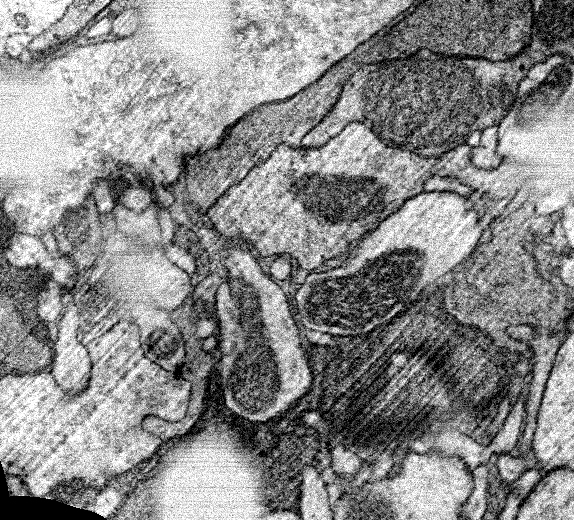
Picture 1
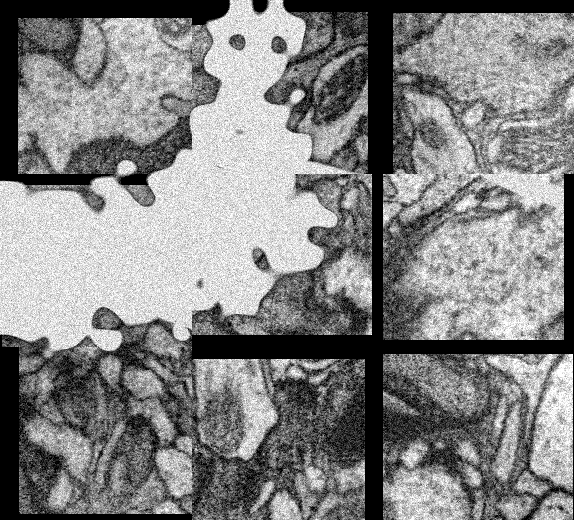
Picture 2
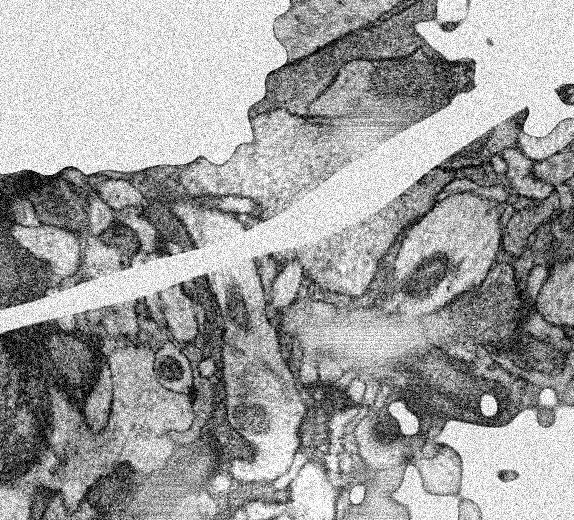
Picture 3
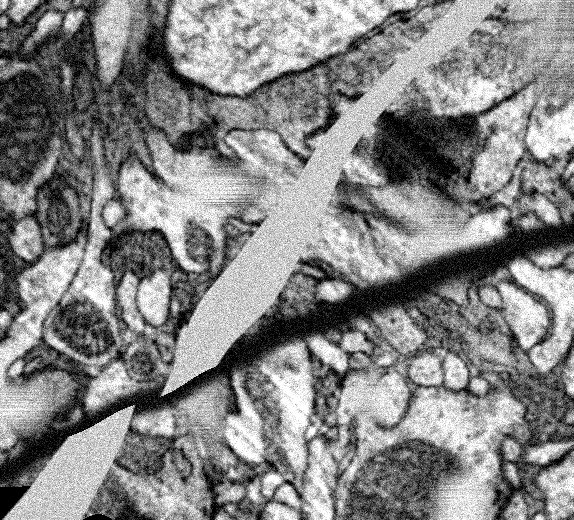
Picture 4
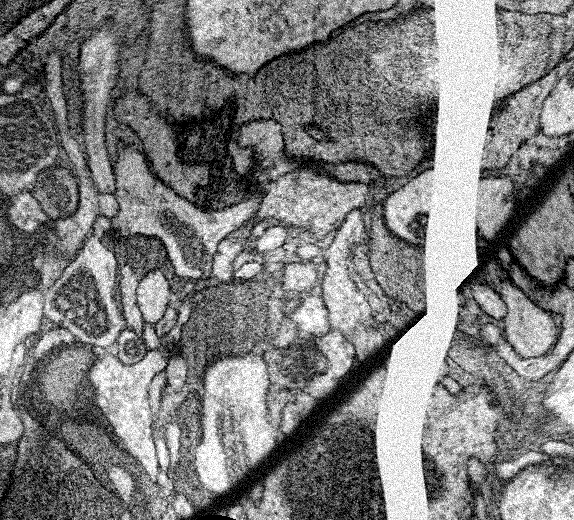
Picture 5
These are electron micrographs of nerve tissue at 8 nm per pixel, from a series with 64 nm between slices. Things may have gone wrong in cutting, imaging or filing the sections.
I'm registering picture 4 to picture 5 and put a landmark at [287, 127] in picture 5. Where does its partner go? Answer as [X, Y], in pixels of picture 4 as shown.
[291, 141]

